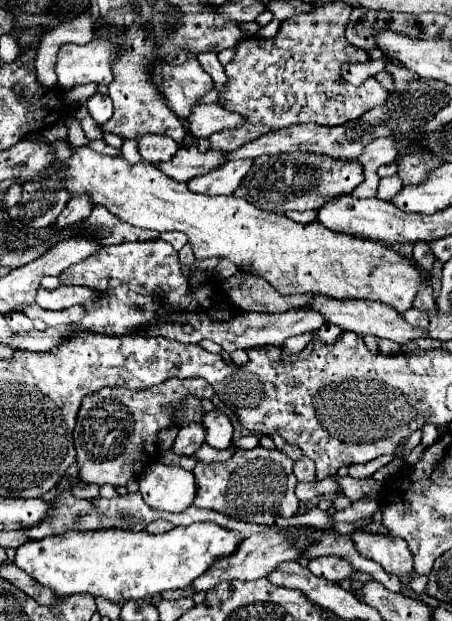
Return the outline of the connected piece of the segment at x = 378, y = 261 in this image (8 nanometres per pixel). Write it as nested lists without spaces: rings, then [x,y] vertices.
[[[77,148],[69,158],[65,176],[65,188],[73,196],[89,194],[93,204],[105,206],[111,214],[139,228],[185,232],[197,260],[231,260],[239,270],[265,278],[285,296],[311,292],[337,300],[377,300],[403,314],[413,308],[417,292],[427,284],[421,268],[389,246],[351,234],[333,234],[319,222],[301,226],[285,214],[265,212],[245,198],[195,194],[187,182],[177,182],[147,162],[129,166],[121,156],[103,156],[89,148]]]

